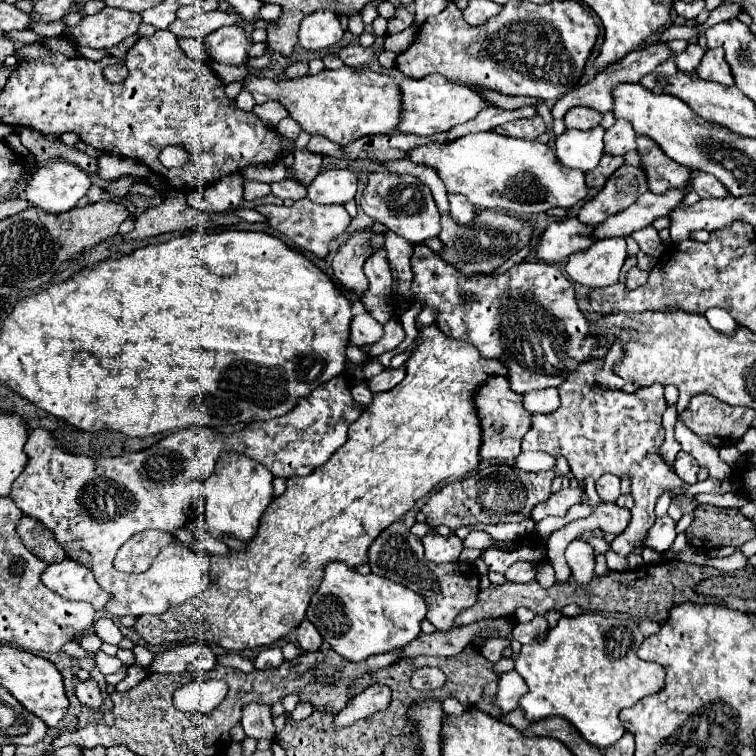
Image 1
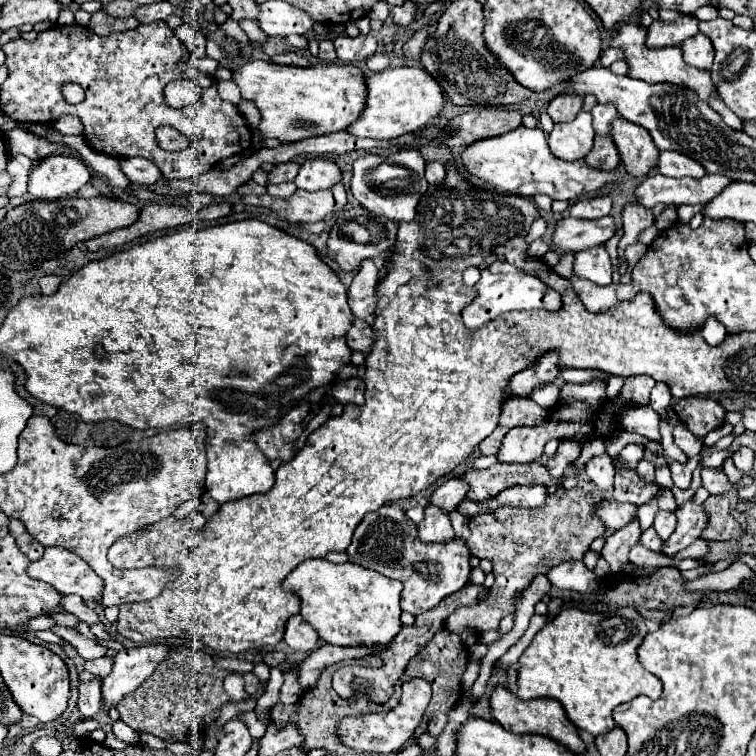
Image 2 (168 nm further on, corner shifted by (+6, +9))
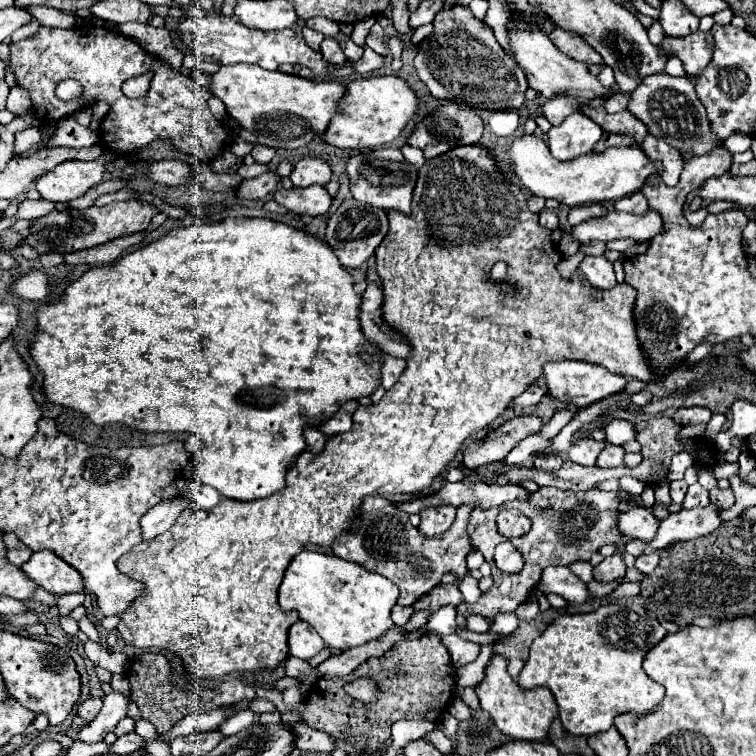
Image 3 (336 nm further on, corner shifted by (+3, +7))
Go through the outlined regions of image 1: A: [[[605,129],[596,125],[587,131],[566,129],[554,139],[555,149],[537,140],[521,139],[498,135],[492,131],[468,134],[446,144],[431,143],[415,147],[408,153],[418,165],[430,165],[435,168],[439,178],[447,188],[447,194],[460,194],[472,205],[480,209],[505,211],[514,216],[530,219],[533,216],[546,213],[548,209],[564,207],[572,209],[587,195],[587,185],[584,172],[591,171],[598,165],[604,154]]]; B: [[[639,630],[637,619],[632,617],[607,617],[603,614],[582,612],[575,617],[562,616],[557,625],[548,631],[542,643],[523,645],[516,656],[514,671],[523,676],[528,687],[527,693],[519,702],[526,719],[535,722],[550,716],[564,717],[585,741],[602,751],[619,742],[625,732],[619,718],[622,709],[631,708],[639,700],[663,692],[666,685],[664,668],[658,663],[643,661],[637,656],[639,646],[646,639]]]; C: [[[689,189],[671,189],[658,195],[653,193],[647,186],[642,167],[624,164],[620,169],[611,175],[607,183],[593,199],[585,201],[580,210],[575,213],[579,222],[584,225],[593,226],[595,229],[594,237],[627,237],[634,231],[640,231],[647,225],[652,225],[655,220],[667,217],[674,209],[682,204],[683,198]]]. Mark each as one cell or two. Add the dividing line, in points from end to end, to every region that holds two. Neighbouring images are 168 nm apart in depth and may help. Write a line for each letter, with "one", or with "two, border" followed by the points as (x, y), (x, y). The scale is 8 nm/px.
A: two, border (554, 150), (556, 158), (564, 166), (583, 172)
B: one
C: two, border (649, 190), (643, 192), (626, 208), (612, 214), (593, 227)

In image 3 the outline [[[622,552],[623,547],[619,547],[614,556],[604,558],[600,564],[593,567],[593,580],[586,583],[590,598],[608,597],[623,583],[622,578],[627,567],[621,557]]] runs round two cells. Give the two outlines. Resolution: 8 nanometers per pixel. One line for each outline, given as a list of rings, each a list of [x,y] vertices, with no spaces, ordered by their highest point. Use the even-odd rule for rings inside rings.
[[[619,547],[617,552],[614,553],[614,556],[604,558],[600,564],[593,567],[594,580],[608,584],[620,578],[622,579],[627,569],[621,557],[622,552],[623,547]]]
[[[623,579],[615,580],[614,582],[610,582],[608,584],[604,584],[603,582],[598,582],[596,580],[590,581],[586,583],[586,587],[588,588],[590,598],[603,598],[608,597],[609,594],[617,590],[617,586],[623,583]]]

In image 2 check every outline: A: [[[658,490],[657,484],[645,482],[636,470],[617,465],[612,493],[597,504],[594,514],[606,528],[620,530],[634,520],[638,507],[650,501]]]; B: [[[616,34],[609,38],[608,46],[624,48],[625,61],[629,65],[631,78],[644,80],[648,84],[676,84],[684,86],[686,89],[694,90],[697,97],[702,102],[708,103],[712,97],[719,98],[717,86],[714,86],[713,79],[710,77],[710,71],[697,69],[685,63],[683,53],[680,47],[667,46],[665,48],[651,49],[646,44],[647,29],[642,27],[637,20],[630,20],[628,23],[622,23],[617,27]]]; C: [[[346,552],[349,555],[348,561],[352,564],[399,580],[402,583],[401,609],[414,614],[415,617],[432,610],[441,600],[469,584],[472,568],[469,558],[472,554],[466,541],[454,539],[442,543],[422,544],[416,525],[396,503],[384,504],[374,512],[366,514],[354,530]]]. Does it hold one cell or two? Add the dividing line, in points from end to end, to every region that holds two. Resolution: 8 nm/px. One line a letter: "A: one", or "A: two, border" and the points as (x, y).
A: two, border (608, 497), (619, 502), (632, 503), (637, 507)
B: one
C: one

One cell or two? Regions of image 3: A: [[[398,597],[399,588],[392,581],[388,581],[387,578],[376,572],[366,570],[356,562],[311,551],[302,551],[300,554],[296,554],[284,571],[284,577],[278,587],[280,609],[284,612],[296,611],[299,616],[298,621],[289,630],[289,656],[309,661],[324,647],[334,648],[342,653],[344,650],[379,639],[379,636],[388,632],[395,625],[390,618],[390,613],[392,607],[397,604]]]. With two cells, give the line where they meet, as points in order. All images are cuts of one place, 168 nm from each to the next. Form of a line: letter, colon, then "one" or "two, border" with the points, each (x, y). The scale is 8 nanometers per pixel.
A: two, border (299, 619), (305, 621), (323, 639), (325, 646)

